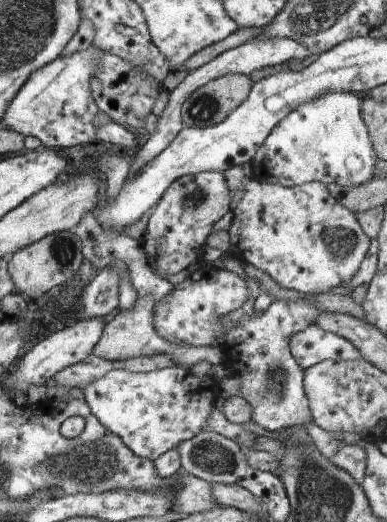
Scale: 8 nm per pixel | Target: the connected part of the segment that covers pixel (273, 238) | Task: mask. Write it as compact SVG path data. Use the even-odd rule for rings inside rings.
M250 180L234 211L228 233L231 256L243 263L255 265L269 274L283 289L295 289L299 293L310 295L329 292L333 287L348 284L368 255L371 240L355 214L333 197L329 184L318 181L289 188L272 182Z

